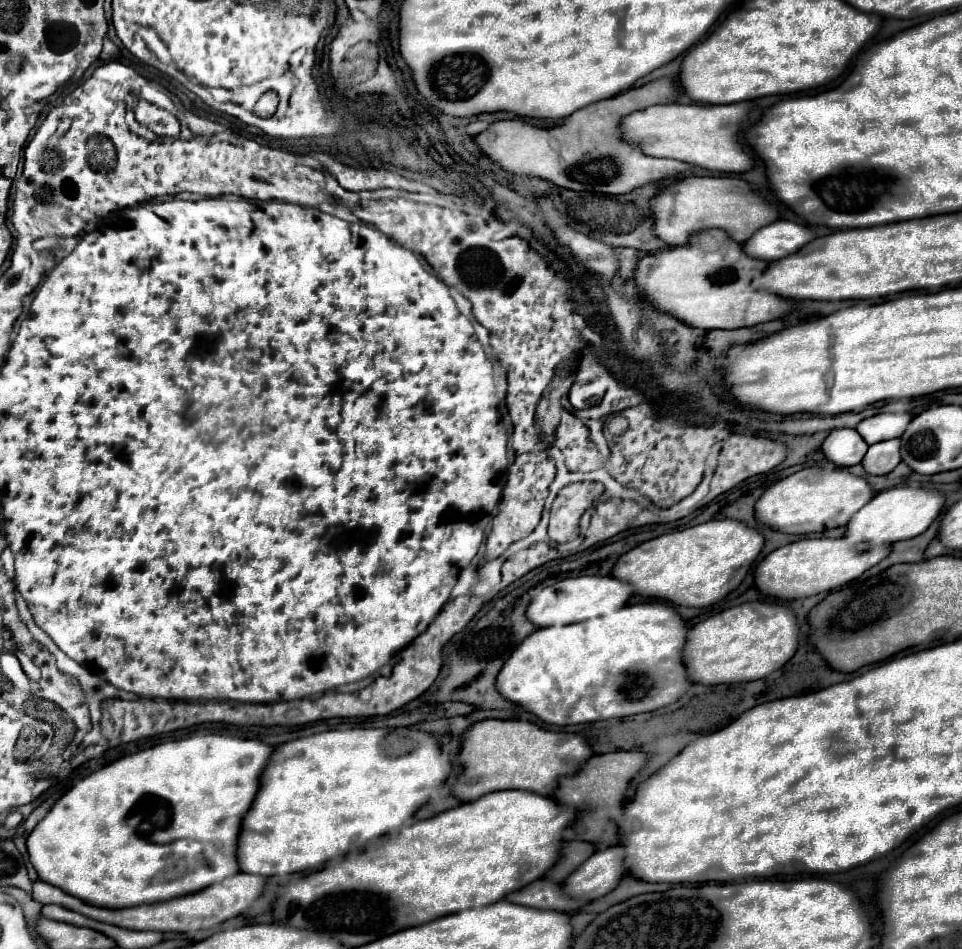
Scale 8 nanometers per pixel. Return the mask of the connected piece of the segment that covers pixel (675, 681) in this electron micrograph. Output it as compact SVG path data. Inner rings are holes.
M663 601L635 603L613 615L533 631L501 667L497 691L551 725L577 725L647 713L675 703L689 687L681 651L687 625Z

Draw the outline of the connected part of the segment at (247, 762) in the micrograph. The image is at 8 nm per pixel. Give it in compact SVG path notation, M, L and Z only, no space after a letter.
M191 733L117 759L75 783L51 807L27 839L29 859L39 879L89 905L107 909L167 901L223 881L239 873L235 843L241 819L255 799L259 775L271 751L273 747L255 739Z

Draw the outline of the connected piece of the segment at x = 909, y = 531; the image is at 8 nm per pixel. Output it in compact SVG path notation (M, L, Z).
M893 487L881 491L849 519L845 537L855 537L859 541L879 541L879 543L913 539L921 535L937 519L937 515L943 509L943 503L945 497L941 493L921 487Z

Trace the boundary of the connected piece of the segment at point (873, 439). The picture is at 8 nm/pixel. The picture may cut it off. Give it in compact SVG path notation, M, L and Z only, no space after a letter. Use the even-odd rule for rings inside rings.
M879 413L861 421L857 425L857 431L869 445L873 445L879 441L901 437L909 421L911 421L909 413ZM863 427L871 427L871 429L863 431Z

